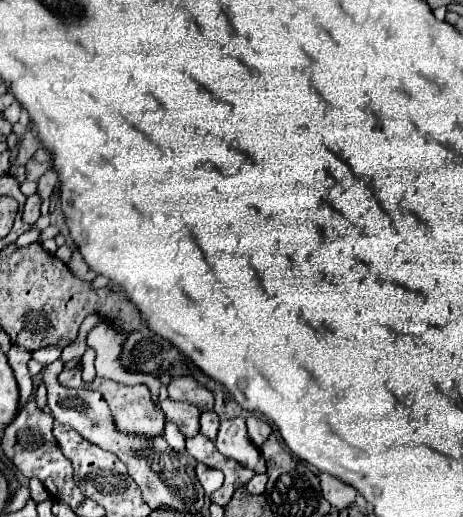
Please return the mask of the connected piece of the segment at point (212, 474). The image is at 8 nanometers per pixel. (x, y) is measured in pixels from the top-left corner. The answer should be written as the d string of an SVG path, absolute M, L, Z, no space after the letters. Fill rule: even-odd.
M198 464L196 466L196 476L198 476L198 480L200 480L200 484L202 484L202 488L206 492L216 492L222 486L222 480L224 480L220 470L208 468L206 464Z

